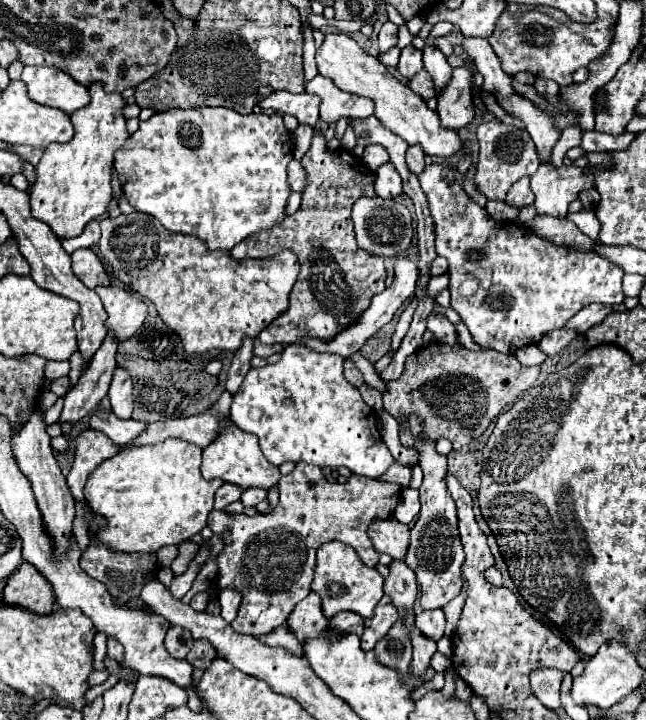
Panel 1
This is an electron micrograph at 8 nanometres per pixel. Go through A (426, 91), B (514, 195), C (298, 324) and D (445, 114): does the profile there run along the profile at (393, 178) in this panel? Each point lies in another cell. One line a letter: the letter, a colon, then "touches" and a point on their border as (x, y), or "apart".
A: apart
B: apart
C: touches (373, 183)
D: apart

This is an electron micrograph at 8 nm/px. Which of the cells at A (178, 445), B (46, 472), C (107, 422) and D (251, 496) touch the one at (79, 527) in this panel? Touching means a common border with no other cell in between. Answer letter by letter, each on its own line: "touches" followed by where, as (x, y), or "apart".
A: touches (92, 472)
B: touches (74, 504)
C: touches (106, 436)
D: apart

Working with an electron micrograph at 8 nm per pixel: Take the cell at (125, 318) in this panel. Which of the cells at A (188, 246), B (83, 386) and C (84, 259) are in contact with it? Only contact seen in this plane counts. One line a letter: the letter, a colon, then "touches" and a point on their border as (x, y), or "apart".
A: touches (136, 292)
B: touches (113, 336)
C: touches (102, 285)

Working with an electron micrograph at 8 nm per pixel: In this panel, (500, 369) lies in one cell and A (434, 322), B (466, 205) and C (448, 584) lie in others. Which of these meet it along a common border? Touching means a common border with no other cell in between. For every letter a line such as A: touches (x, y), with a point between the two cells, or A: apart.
A: touches (445, 342)
B: touches (501, 351)
C: touches (424, 440)

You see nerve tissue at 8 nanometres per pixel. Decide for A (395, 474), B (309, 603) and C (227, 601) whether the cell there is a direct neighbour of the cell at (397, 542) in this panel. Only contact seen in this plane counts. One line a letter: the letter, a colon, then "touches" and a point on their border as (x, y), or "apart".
A: apart
B: apart
C: apart

